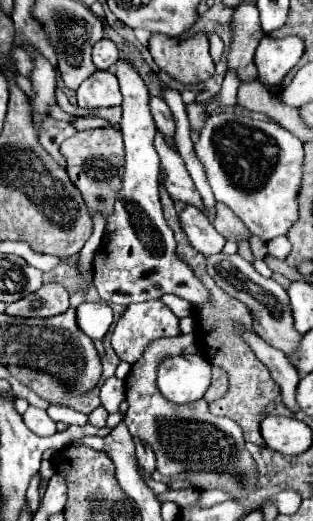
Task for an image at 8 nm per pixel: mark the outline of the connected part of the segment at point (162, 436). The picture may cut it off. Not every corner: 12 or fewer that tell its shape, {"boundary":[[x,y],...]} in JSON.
{"boundary":[[192,335],[154,339],[126,377],[128,431],[152,445],[166,477],[246,475],[242,429],[206,399],[158,391],[160,355],[202,353]]}

